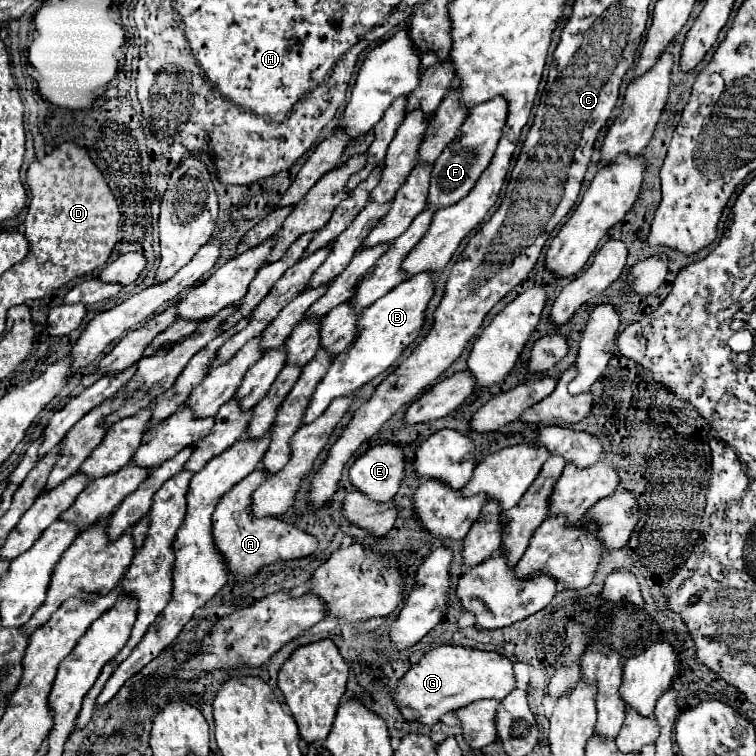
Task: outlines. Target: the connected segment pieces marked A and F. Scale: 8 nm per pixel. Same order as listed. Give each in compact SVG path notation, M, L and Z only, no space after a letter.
M258 468L252 474L248 474L242 482L238 482L230 492L226 492L222 496L222 500L216 506L214 518L212 518L214 542L216 542L218 550L224 554L228 568L236 578L250 578L264 564L270 564L276 560L310 556L318 548L316 536L286 522L284 518L278 518L278 516L256 518L252 514L252 494L268 476L270 474L264 468Z
M496 96L496 98L482 102L470 110L456 140L450 142L448 148L440 154L440 158L434 162L430 194L428 194L428 204L434 210L462 200L474 188L480 174L488 168L488 164L496 152L498 140L502 136L502 128L506 124L506 112L508 112L508 104L506 104L504 96Z

